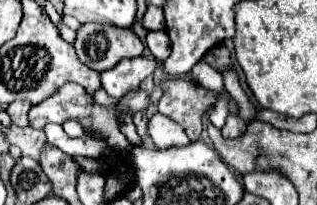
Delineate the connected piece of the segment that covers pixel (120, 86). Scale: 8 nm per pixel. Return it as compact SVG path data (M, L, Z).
M147 57L127 59L127 61L121 61L119 65L115 65L113 69L103 71L101 83L103 83L103 89L107 91L109 97L123 99L123 95L127 95L127 91L139 89L141 81L145 77L153 75L155 69L157 69L155 59L147 59Z

